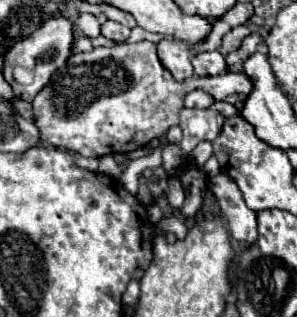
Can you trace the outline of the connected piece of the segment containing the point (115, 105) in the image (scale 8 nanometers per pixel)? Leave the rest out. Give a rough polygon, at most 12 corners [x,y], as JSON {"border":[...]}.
{"border":[[151,41],[71,55],[33,99],[53,147],[133,151],[201,87],[239,105],[245,73],[175,81]]}

